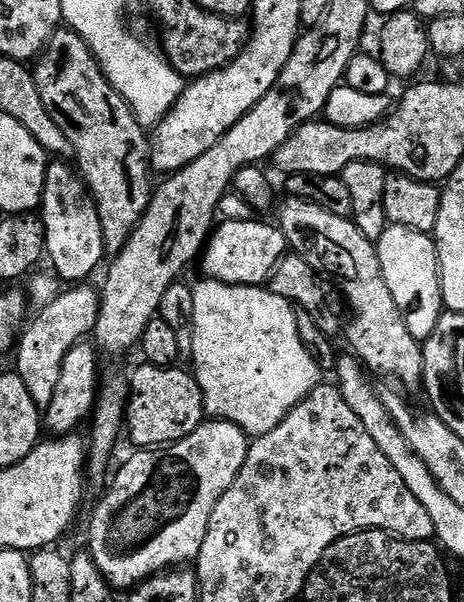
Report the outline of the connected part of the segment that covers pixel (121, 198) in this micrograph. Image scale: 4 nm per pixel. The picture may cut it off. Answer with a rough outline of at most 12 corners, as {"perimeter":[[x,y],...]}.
{"perimeter":[[76,32],[33,64],[107,256],[150,204],[147,128]]}

